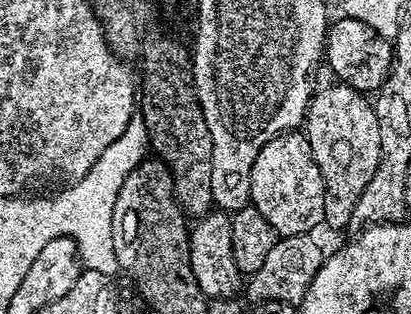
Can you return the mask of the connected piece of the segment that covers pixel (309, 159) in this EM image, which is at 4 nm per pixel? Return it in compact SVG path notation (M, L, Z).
M300 131L280 133L258 151L250 171L250 205L262 213L280 237L311 234L324 225L324 180L310 151L307 136Z

